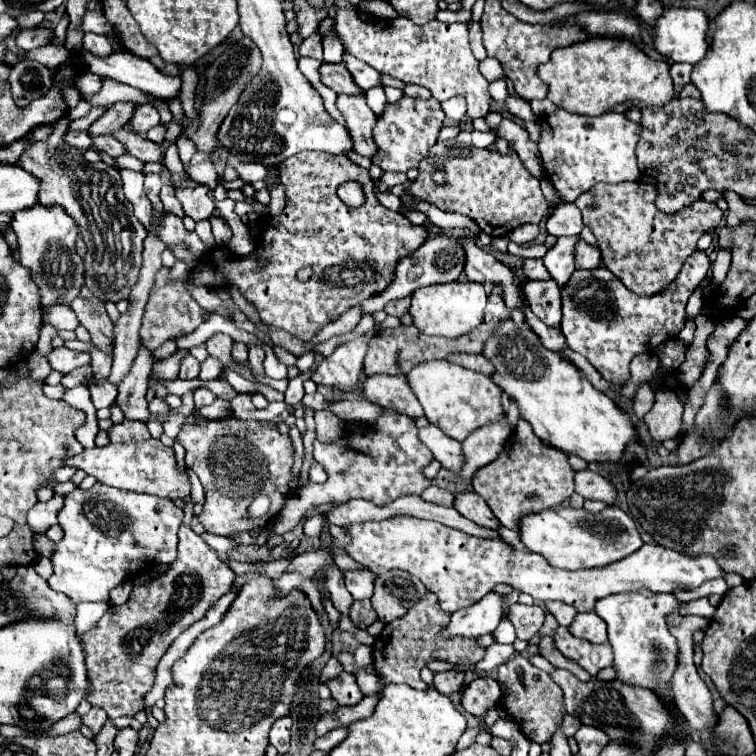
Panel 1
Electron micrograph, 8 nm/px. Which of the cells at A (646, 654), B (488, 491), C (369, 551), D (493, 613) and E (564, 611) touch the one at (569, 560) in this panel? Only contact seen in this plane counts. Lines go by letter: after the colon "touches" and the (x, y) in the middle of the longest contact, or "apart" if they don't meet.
A: apart
B: touches (537, 511)
C: touches (581, 568)
D: apart
E: apart

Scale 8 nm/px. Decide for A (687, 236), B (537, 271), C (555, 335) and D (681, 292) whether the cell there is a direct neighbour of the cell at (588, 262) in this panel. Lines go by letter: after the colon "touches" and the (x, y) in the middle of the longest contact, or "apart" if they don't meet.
A: touches (600, 255)
B: apart
C: apart
D: touches (588, 269)

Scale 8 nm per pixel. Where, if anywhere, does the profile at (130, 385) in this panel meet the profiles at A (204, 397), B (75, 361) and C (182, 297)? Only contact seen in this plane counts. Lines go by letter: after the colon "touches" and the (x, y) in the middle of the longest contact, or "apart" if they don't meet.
A: apart
B: apart
C: touches (146, 349)

